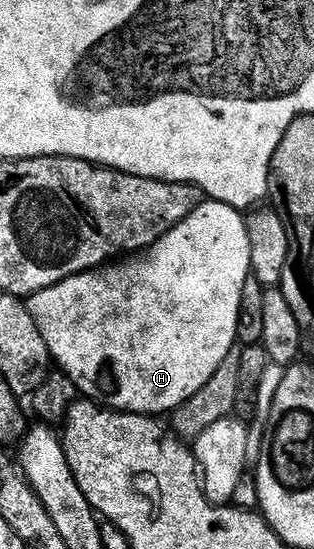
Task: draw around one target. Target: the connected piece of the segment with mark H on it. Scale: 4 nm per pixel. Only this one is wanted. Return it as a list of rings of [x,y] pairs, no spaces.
[[[204,201],[197,209],[193,209],[193,213],[189,213],[189,217],[185,217],[185,221],[181,221],[173,229],[169,229],[169,233],[161,236],[146,251],[120,258],[118,261],[108,262],[104,266],[95,268],[94,271],[82,271],[81,274],[69,277],[49,289],[38,291],[36,295],[30,296],[26,300],[25,306],[31,322],[39,330],[39,335],[45,341],[58,370],[70,379],[72,388],[78,394],[80,391],[83,394],[80,396],[84,400],[98,403],[113,411],[163,417],[180,407],[185,401],[189,401],[189,397],[193,397],[193,393],[197,393],[197,389],[201,389],[201,385],[205,385],[205,381],[209,381],[213,377],[213,373],[217,373],[221,361],[225,361],[225,357],[229,357],[229,353],[236,350],[237,317],[241,309],[245,281],[250,275],[249,233],[247,232],[247,220],[241,214],[240,208],[214,201]]]

